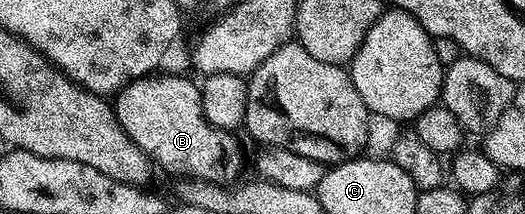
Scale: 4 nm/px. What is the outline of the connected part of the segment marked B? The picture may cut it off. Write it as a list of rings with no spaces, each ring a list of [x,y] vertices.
[[[160,75],[144,76],[115,93],[116,120],[122,130],[126,130],[126,134],[148,155],[153,165],[160,167],[161,164],[166,171],[174,172],[175,177],[193,176],[219,184],[235,181],[240,166],[240,148],[235,140],[237,137],[233,133],[220,131],[204,117],[200,97],[201,85],[197,81],[195,84],[194,81],[187,80],[184,76]]]

